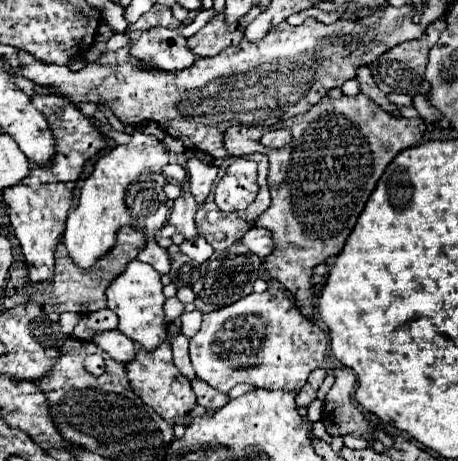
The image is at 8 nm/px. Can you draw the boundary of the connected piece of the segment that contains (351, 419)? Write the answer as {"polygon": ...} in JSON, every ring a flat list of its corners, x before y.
{"polygon":[[342,367,332,371,336,381,332,389,328,391,324,399,324,413,322,413,322,423,330,435,358,435,358,437,372,437,374,425,364,419,358,407,352,405,352,391,356,385,356,375]]}

